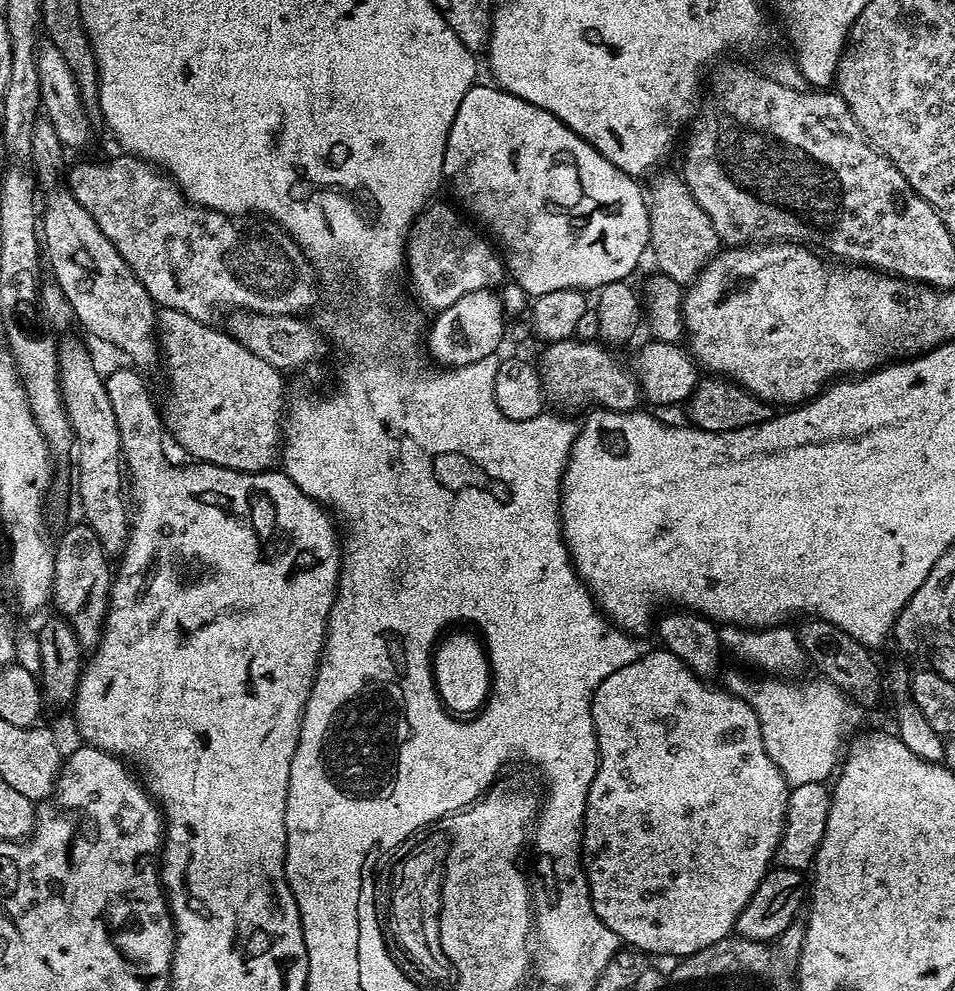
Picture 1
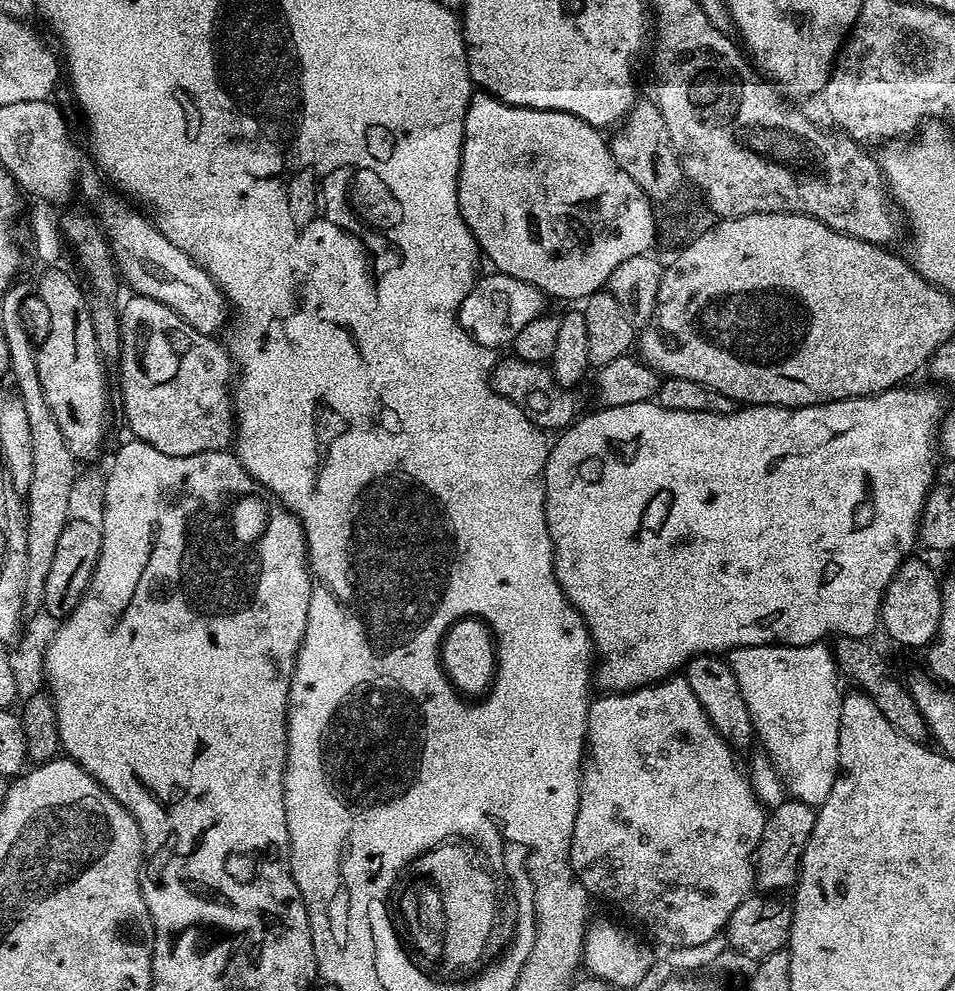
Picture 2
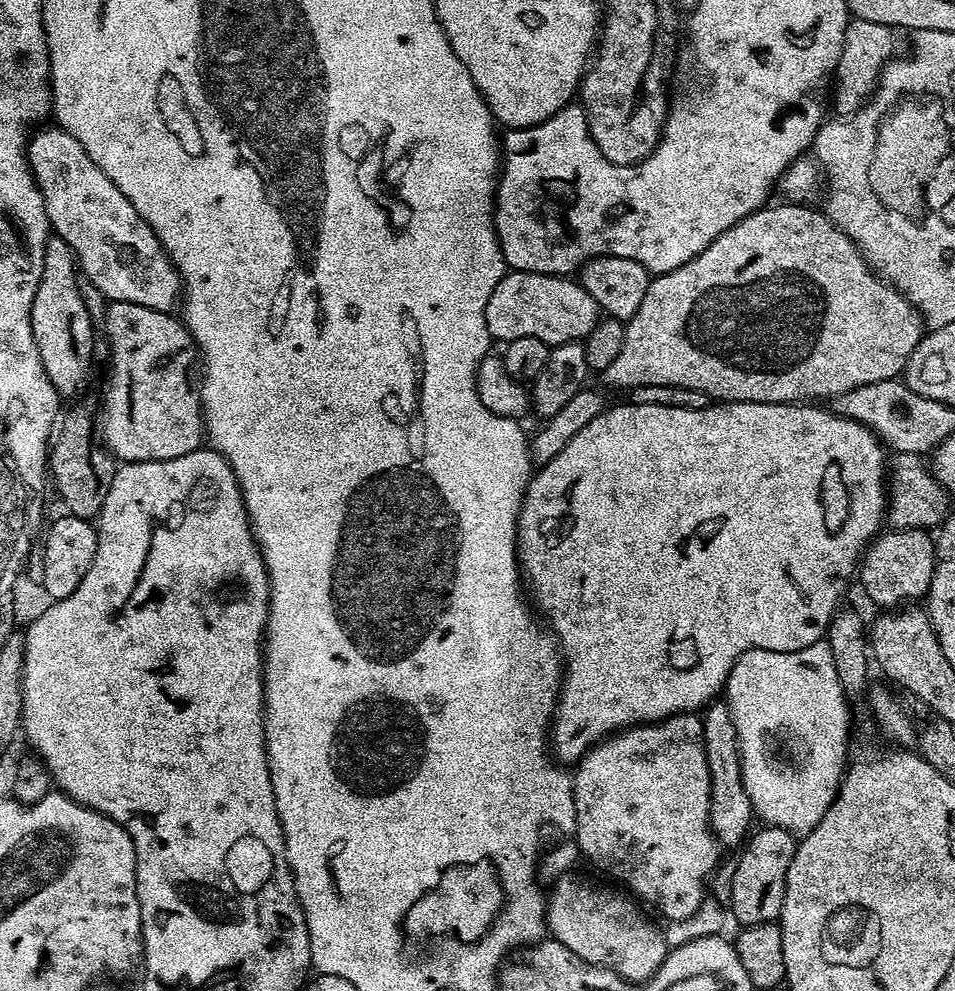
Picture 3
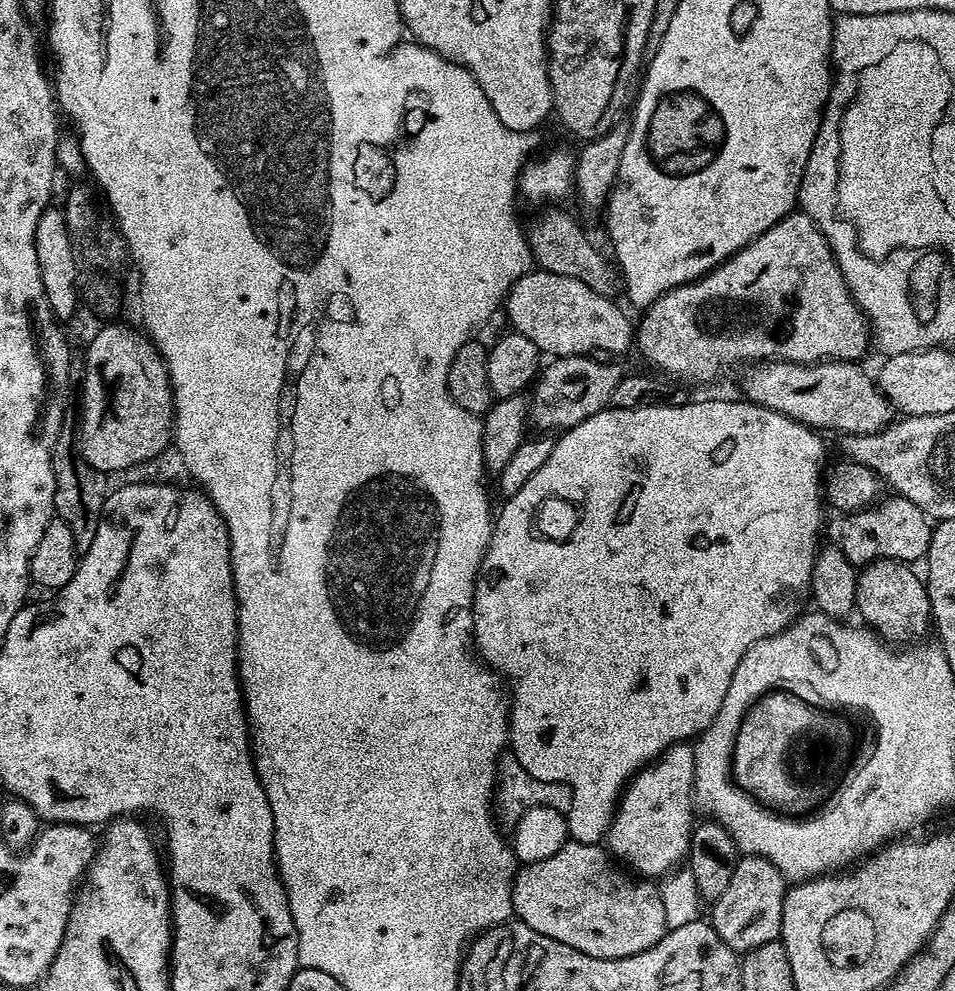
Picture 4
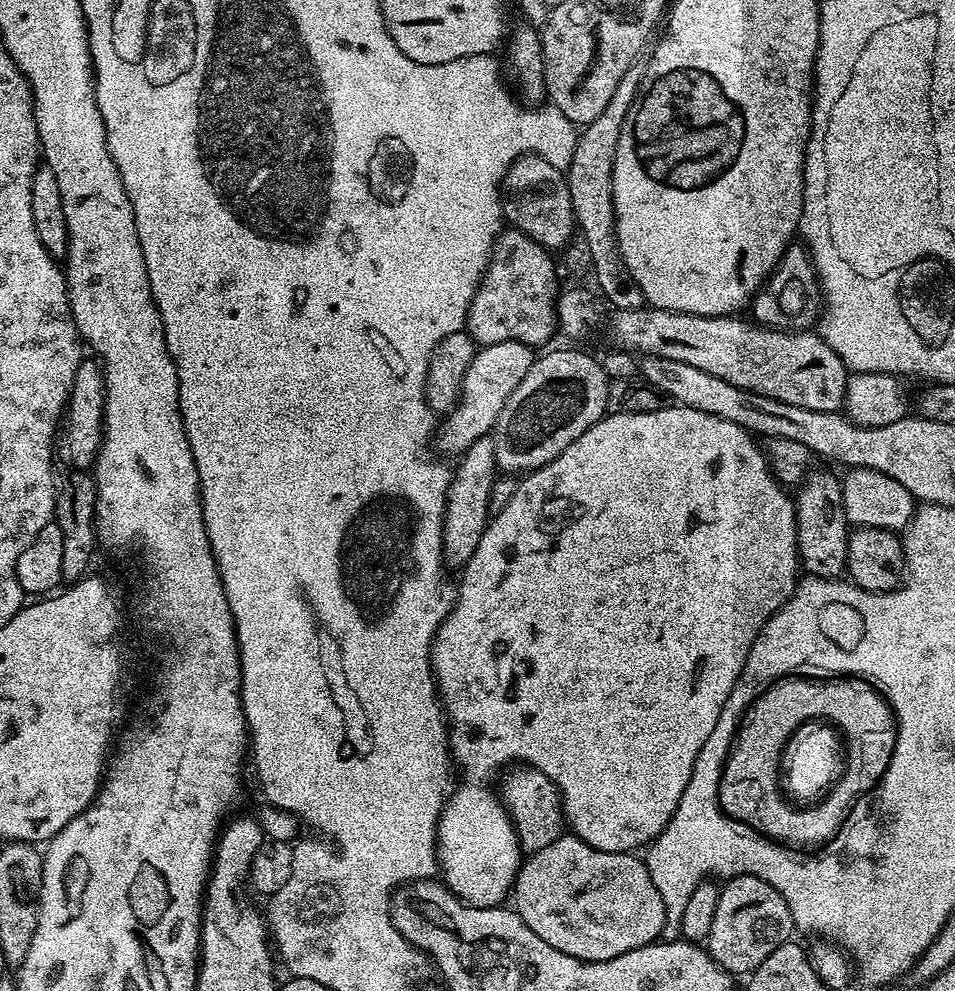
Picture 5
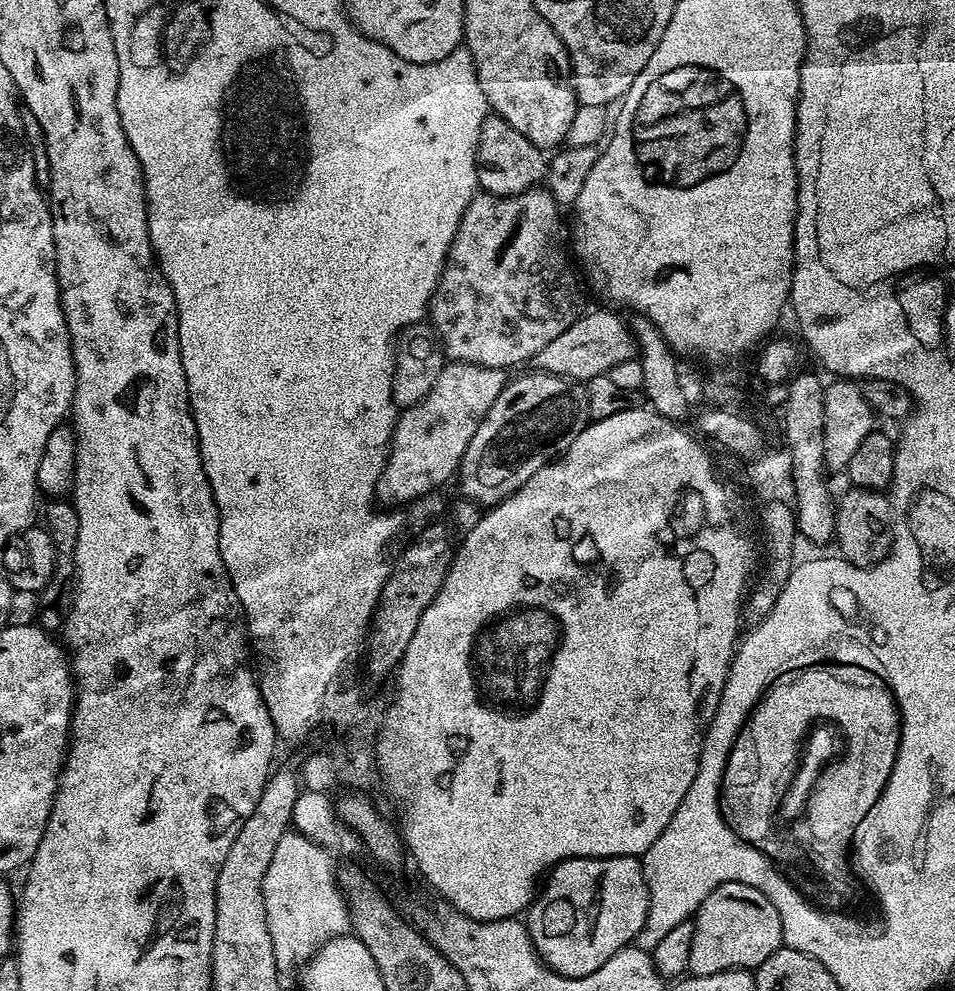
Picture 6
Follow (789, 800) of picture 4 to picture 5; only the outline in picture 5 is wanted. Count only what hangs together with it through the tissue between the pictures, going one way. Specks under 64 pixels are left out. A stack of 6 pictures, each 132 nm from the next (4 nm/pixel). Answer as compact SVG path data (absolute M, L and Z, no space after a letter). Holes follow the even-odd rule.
M822 678L796 679L777 679L771 688L763 689L753 699L744 713L740 727L732 738L732 760L728 760L728 773L732 776L724 776L724 807L735 816L740 816L740 820L756 824L756 828L762 827L769 833L778 832L785 845L796 846L800 839L804 839L823 846L826 842L824 836L835 836L843 828L848 811L857 800L875 789L886 774L886 757L894 754L898 725L892 705L883 696L872 696L864 684L827 684ZM818 714L835 717L847 729L851 739L848 765L845 779L838 785L840 792L836 792L836 800L829 798L824 809L805 810L804 814L797 816L789 811L787 799L779 791L756 792L754 785L743 784L739 776L770 778L777 773L776 755L781 752L788 731L802 723L805 716L815 717ZM776 820L780 820L780 826Z

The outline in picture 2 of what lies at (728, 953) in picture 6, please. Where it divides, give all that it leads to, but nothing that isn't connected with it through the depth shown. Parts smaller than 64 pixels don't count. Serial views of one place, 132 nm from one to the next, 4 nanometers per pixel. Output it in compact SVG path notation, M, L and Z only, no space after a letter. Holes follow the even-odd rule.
M795 798L784 801L767 813L764 822L764 833L756 851L756 888L768 894L776 894L779 888L791 889L800 874L800 859L806 850L806 842L810 842L810 834L814 830L817 809L811 804Z

